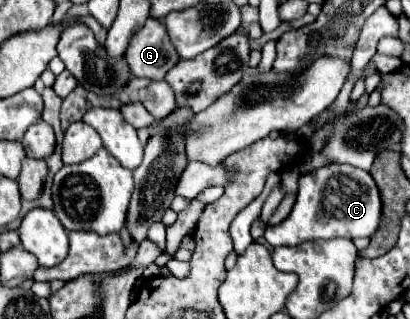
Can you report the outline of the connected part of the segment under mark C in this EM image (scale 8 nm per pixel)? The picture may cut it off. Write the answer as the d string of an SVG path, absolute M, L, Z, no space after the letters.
M329 164L299 178L299 192L291 214L277 226L265 228L271 246L297 246L319 238L363 238L373 236L383 214L383 202L373 176L349 164Z

